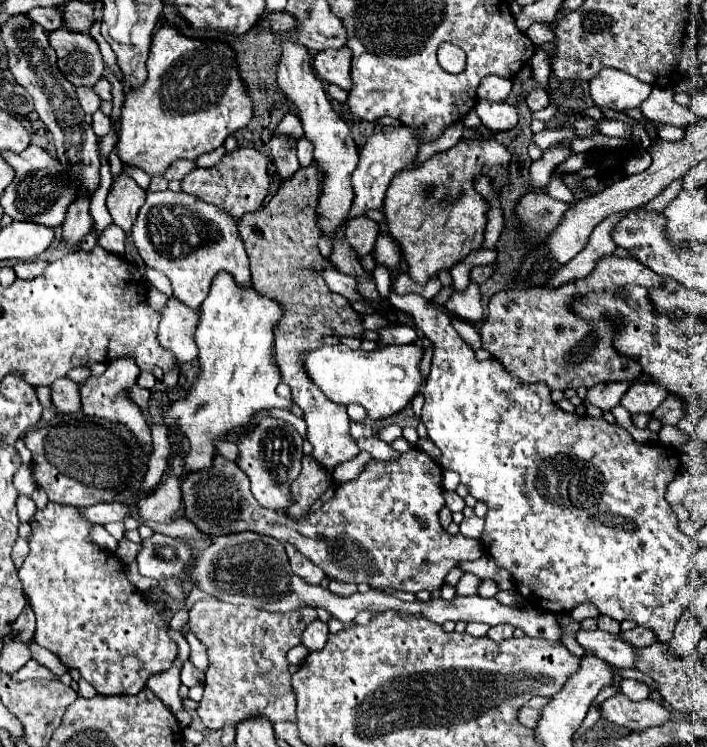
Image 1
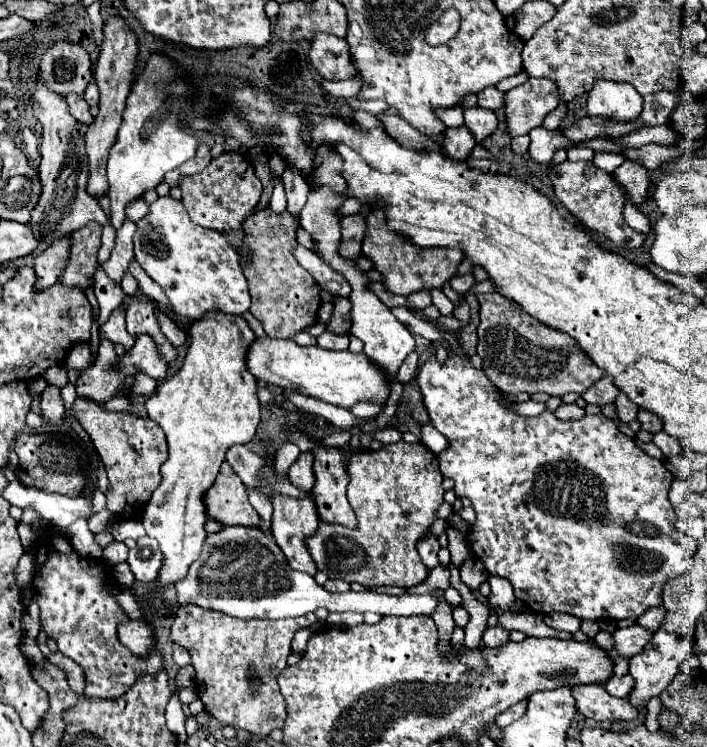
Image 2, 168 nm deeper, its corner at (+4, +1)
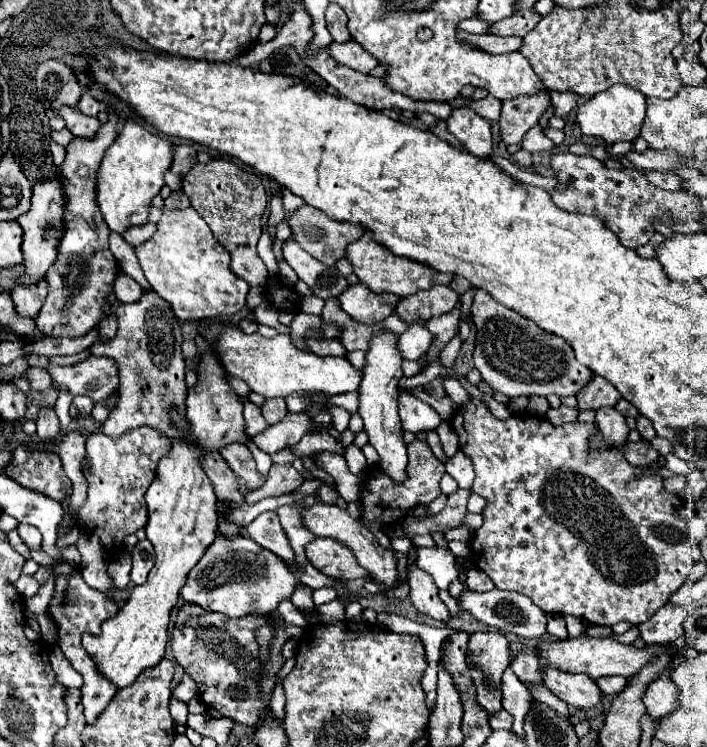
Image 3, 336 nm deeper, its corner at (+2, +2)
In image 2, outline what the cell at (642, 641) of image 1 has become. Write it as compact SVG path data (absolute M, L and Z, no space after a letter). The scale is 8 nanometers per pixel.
M664 606L650 608L650 610L648 610L640 620L638 620L638 624L646 626L648 630L658 630L658 626L660 626L660 622L662 622L664 616L666 616L666 608L664 608Z

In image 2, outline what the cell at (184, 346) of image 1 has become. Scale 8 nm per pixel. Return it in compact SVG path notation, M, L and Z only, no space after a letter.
M144 334L144 336L138 336L136 344L130 350L126 350L124 356L118 358L118 370L124 376L134 376L138 372L144 372L154 380L162 380L166 376L168 364L158 356L158 350L152 338Z

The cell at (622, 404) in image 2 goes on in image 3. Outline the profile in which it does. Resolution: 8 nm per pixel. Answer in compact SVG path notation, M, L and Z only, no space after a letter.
M602 407L596 411L596 427L598 427L598 433L594 437L594 445L600 449L612 447L612 445L624 445L630 433L624 415L614 407Z

